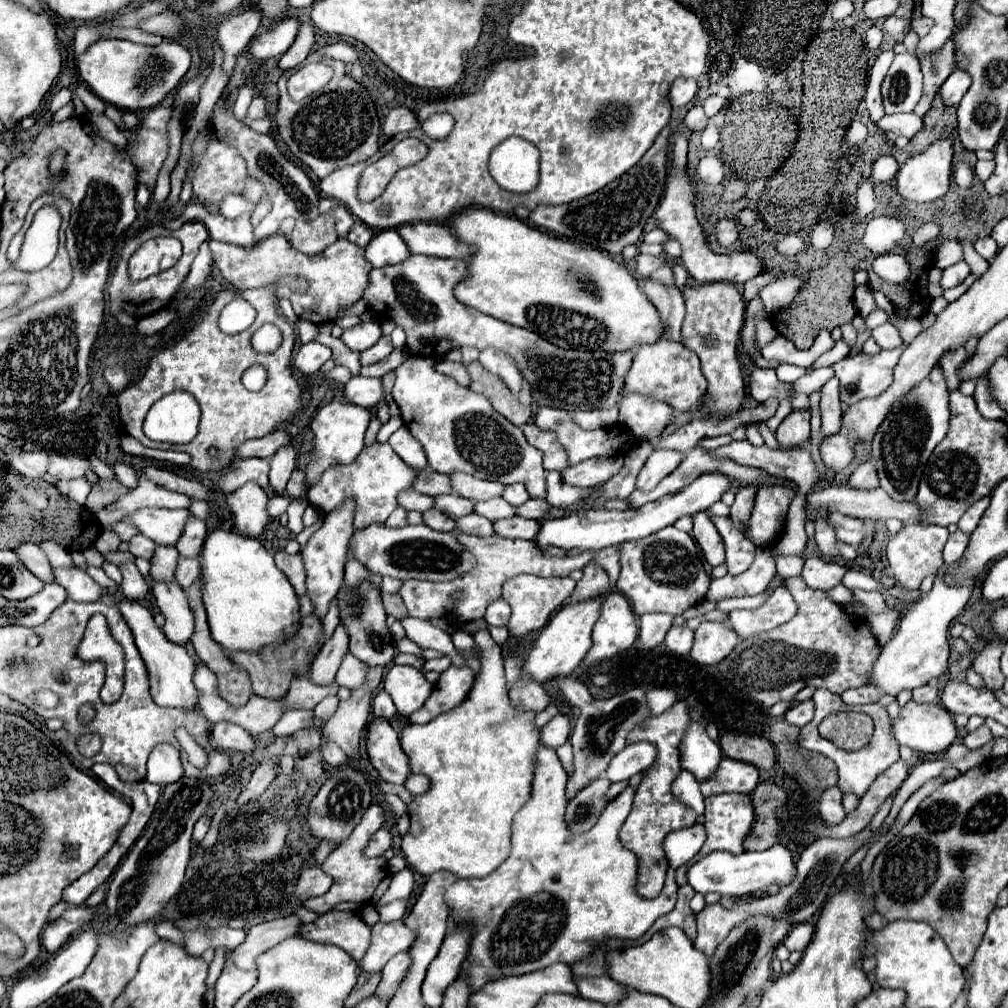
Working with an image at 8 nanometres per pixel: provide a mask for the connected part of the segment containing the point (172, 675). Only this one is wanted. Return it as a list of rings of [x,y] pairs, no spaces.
[[[122,599],[122,601],[114,601],[114,605],[118,607],[118,611],[122,613],[124,621],[128,623],[136,647],[146,663],[148,675],[150,675],[150,693],[152,699],[164,707],[182,707],[188,709],[192,705],[197,705],[200,693],[192,683],[192,675],[196,669],[194,659],[188,655],[188,651],[182,645],[172,643],[170,639],[166,639],[166,635],[162,633],[162,629],[156,627],[152,613],[140,605],[138,601],[130,601],[130,599]]]

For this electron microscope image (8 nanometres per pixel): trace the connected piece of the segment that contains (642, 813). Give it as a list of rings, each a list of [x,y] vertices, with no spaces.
[[[678,701],[676,705],[672,705],[662,715],[648,719],[648,723],[640,723],[640,727],[636,727],[636,731],[632,731],[632,739],[628,741],[628,743],[648,741],[648,743],[654,743],[658,747],[658,757],[656,757],[654,765],[648,771],[644,771],[644,779],[636,789],[632,811],[630,811],[628,819],[624,821],[622,829],[620,829],[622,845],[628,847],[638,857],[636,893],[644,899],[654,899],[656,895],[660,895],[662,885],[664,885],[664,873],[666,873],[666,867],[668,867],[664,851],[662,851],[664,837],[670,831],[690,827],[696,821],[696,813],[692,809],[684,807],[682,803],[678,803],[678,799],[674,799],[674,795],[670,793],[672,777],[676,777],[680,773],[678,745],[680,745],[680,739],[686,731],[688,719],[690,717],[688,717],[686,703]]]

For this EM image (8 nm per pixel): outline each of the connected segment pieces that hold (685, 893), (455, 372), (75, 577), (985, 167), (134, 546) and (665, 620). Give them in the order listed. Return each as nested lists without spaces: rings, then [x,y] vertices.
[[[682,885],[678,889],[678,901],[676,907],[668,913],[662,915],[660,919],[654,921],[654,925],[648,929],[648,933],[642,937],[642,941],[646,941],[648,937],[652,937],[656,931],[664,929],[664,927],[680,927],[688,937],[696,937],[696,915],[690,909],[690,899],[694,897],[694,889],[688,885]]]
[[[444,359],[444,361],[440,361],[436,365],[436,371],[444,373],[444,375],[448,375],[452,379],[456,379],[456,383],[460,383],[464,387],[468,387],[472,383],[472,379],[470,379],[470,375],[468,375],[468,371],[466,371],[466,367],[462,363],[452,363],[452,361]]]
[[[54,567],[54,581],[66,587],[72,601],[96,601],[106,591],[80,567]]]
[[[978,161],[974,167],[974,175],[982,181],[986,181],[994,171],[994,161]]]
[[[134,535],[130,541],[128,541],[128,545],[130,545],[130,553],[134,555],[134,557],[146,557],[146,559],[150,559],[152,555],[154,555],[154,547],[156,547],[156,543],[154,541],[150,541],[148,537],[144,537],[144,535]]]
[[[648,613],[640,617],[640,645],[644,649],[654,649],[672,627],[674,615],[670,613]]]

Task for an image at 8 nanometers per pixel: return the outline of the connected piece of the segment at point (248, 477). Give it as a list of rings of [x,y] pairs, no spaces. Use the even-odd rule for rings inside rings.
[[[234,459],[216,479],[214,485],[220,493],[228,495],[246,481],[258,483],[266,493],[272,493],[268,483],[268,461],[266,459]]]

